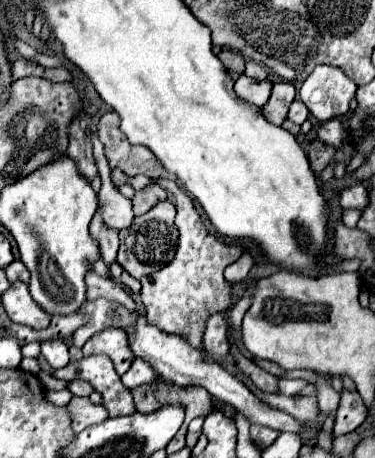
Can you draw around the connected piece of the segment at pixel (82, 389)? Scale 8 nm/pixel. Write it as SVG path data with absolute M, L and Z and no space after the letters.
M78 379L70 381L67 388L73 395L80 397L88 397L94 391L88 382Z

